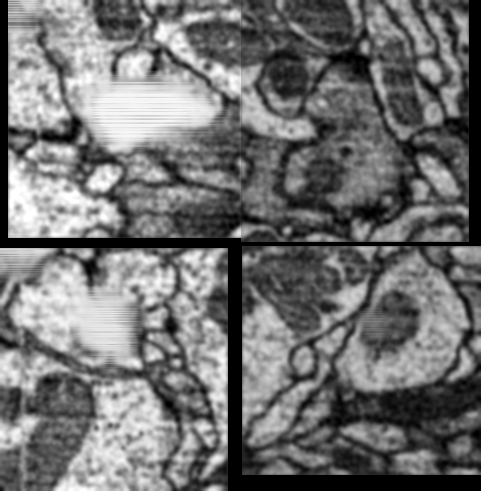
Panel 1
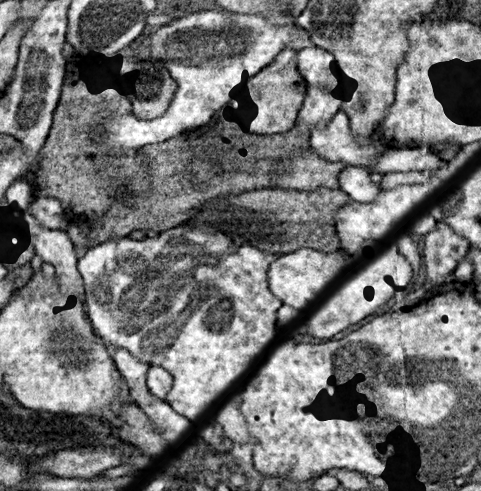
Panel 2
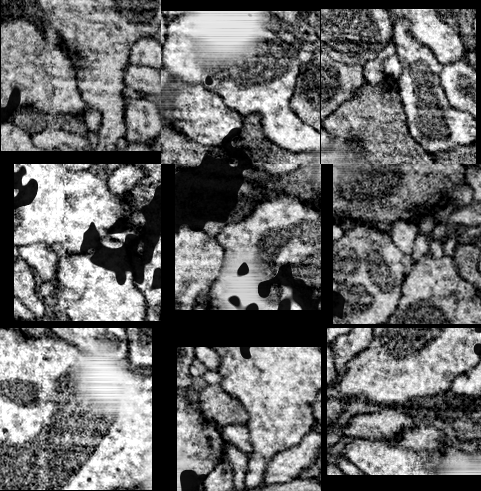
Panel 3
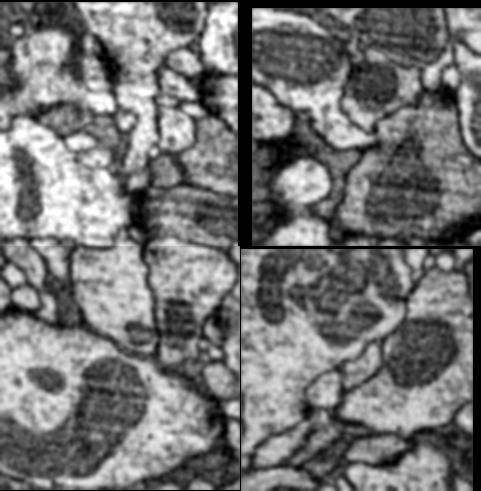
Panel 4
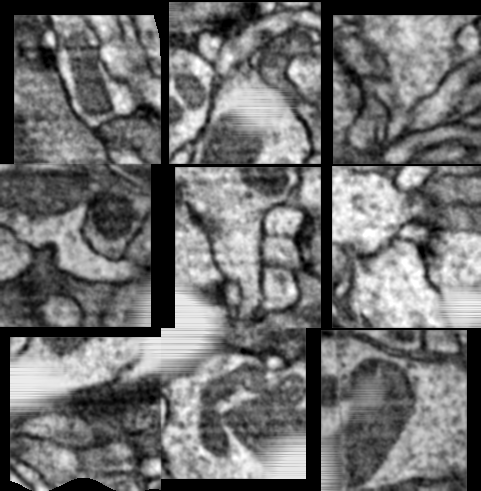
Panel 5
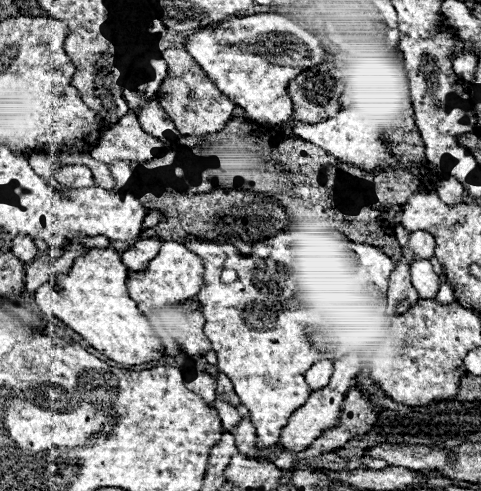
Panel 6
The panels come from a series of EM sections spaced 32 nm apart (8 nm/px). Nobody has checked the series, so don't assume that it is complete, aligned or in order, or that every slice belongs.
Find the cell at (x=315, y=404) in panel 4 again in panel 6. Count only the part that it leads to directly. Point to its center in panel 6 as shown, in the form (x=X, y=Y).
(x=318, y=376)

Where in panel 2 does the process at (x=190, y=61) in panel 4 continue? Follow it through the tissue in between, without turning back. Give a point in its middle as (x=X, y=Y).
(x=316, y=67)

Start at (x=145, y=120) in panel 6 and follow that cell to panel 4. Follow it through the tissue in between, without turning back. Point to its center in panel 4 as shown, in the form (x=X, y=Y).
(x=173, y=85)

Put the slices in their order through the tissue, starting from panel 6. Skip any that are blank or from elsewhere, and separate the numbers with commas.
6, 2, 1, 5, 3, 4

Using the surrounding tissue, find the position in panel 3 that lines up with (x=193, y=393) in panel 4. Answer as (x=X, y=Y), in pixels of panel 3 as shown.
(x=188, y=418)

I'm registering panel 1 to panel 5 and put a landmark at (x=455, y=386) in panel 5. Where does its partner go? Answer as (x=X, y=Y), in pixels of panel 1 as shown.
(x=138, y=404)

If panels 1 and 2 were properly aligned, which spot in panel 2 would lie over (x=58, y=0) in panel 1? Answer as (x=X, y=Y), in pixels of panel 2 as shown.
(x=393, y=0)

